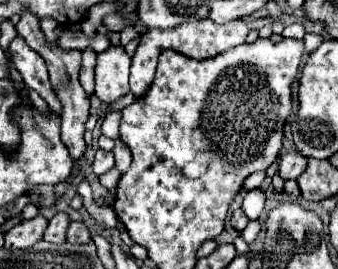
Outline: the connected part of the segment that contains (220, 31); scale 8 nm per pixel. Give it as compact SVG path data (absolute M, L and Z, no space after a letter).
M202 20L202 22L190 22L190 24L182 24L174 30L148 30L140 36L138 42L138 50L134 54L132 60L132 68L130 68L130 90L140 96L144 94L144 90L150 88L152 78L154 78L154 70L158 64L158 56L162 54L162 50L174 50L178 54L184 54L188 58L196 58L196 60L206 60L206 58L214 58L230 48L236 48L240 44L246 42L248 36L248 26L242 20L234 20L234 22L226 22L226 24L214 24L210 20Z

